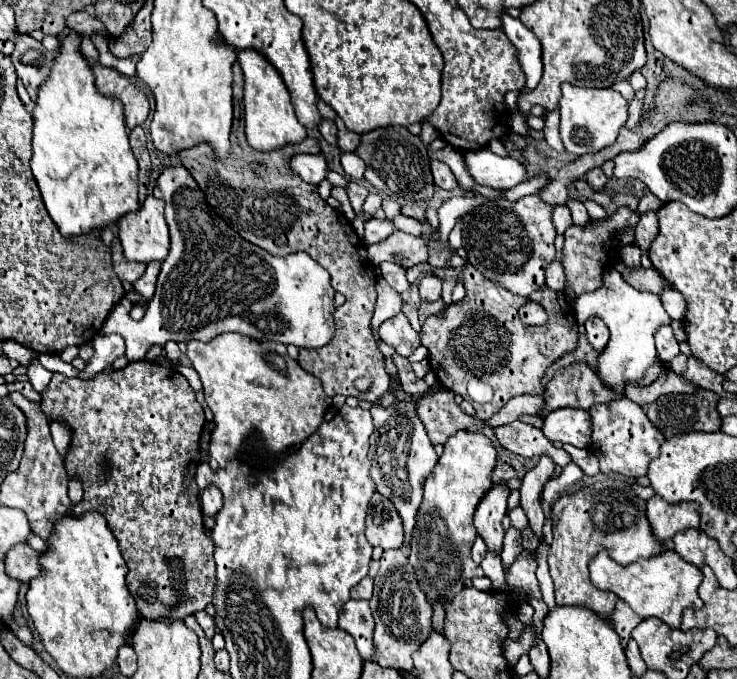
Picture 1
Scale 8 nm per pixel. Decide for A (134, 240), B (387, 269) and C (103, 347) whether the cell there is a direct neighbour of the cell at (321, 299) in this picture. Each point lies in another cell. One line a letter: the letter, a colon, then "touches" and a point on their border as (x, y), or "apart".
A: touches (168, 230)
B: apart
C: touches (119, 335)

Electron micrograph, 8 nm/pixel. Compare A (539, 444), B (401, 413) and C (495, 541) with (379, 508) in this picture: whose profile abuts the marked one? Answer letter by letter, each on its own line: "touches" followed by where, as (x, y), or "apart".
A: apart
B: touches (397, 513)
C: apart

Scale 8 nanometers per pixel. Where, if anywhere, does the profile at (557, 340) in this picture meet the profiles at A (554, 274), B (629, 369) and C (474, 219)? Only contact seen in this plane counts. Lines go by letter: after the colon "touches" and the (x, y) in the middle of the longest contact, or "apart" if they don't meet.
A: touches (553, 289)
B: touches (574, 314)
C: touches (503, 286)

